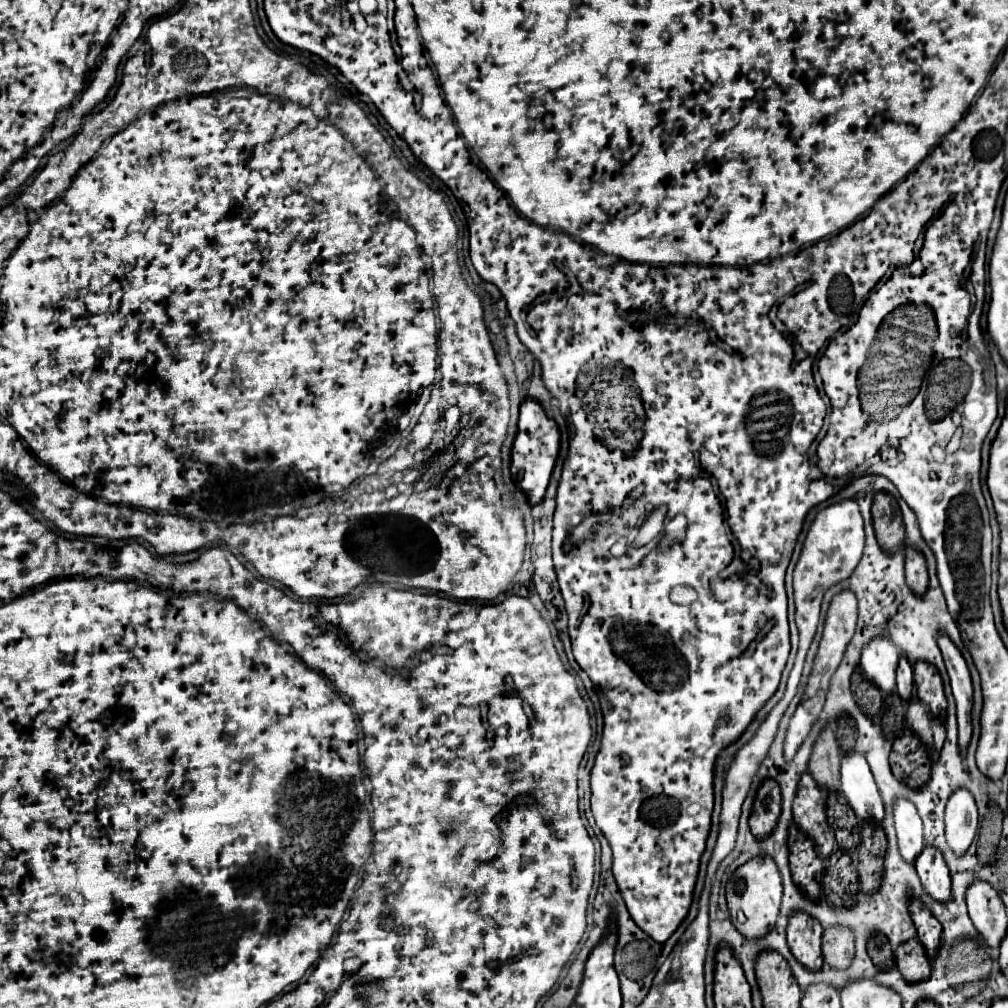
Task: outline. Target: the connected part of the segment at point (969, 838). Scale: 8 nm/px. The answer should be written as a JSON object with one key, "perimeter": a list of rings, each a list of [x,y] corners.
{"perimeter":[[[957,790],[945,808],[945,840],[955,856],[971,846],[977,834],[977,806],[967,790]]]}

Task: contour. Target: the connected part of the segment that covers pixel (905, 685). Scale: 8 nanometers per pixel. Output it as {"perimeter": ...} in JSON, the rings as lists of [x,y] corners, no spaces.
{"perimeter":[[[905,658],[899,660],[897,668],[897,694],[907,702],[913,698],[913,666]]]}

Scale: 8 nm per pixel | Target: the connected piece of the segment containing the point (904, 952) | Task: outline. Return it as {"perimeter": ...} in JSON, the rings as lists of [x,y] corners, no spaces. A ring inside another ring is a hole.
{"perimeter":[[[915,938],[901,944],[895,952],[895,958],[897,958],[899,972],[903,972],[903,976],[909,984],[917,984],[917,982],[923,982],[929,978],[931,962],[929,962],[923,946]]]}

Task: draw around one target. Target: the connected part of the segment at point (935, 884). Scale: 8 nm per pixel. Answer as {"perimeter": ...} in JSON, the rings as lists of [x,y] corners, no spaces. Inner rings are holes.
{"perimeter":[[[925,848],[915,862],[917,874],[921,878],[921,884],[925,892],[945,904],[951,900],[951,878],[949,878],[949,868],[937,848]]]}

